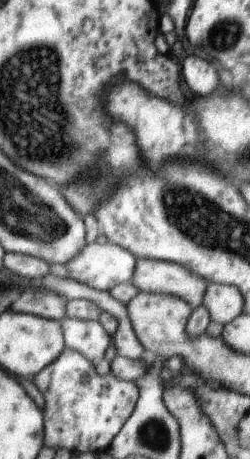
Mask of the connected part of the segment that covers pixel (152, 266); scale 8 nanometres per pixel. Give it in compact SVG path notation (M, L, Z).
M136 258L131 285L138 292L165 293L183 298L192 308L201 304L207 284L181 265L163 260Z

